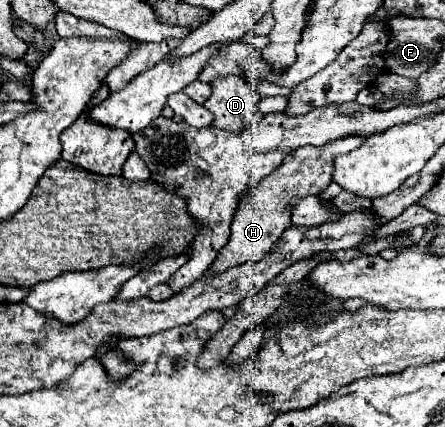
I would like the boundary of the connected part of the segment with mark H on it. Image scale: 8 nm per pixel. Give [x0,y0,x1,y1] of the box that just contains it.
[211,136,365,274]

